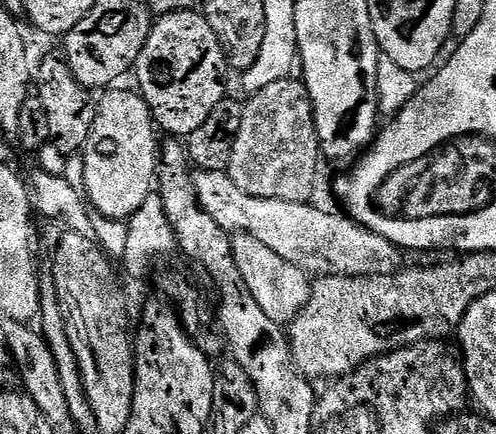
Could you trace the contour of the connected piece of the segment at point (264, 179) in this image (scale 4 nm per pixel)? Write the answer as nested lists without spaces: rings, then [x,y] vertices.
[[[288,77],[252,93],[250,101],[244,103],[242,114],[238,117],[239,126],[226,173],[241,193],[251,198],[304,203],[312,199],[309,197],[317,182],[317,158],[319,159],[317,130],[313,127],[313,106],[309,103],[309,95],[300,81],[293,81]]]

